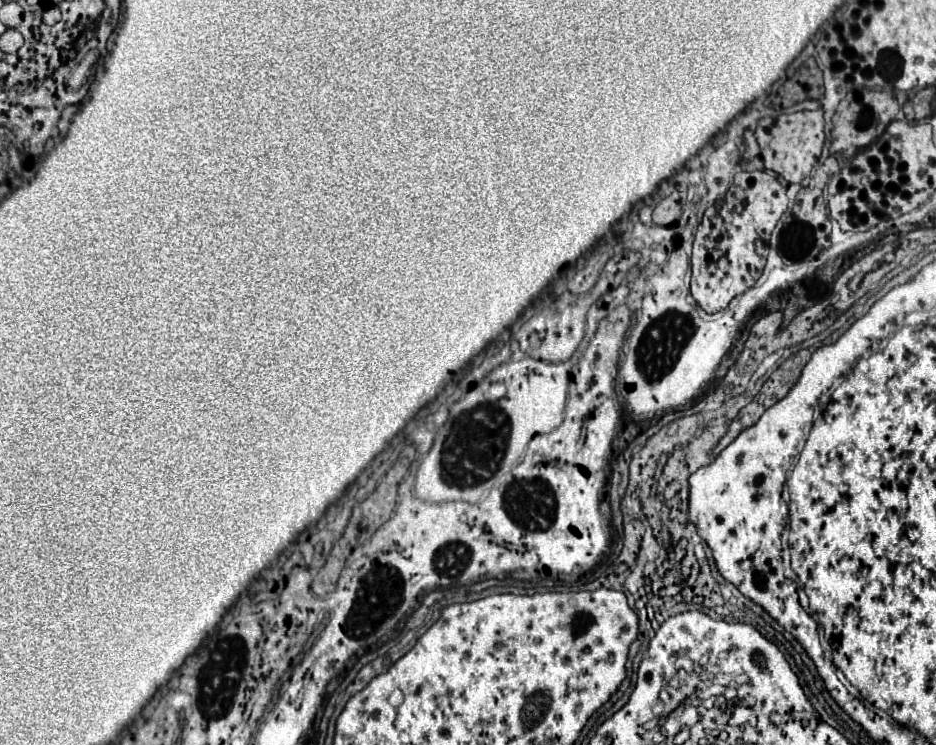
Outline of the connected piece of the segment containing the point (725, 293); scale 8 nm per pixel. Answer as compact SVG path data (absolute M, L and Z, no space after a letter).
M756 169L752 173L738 173L726 195L706 209L692 249L692 295L706 313L724 309L736 295L758 281L766 265L770 233L786 211L786 205L786 187L778 177Z

